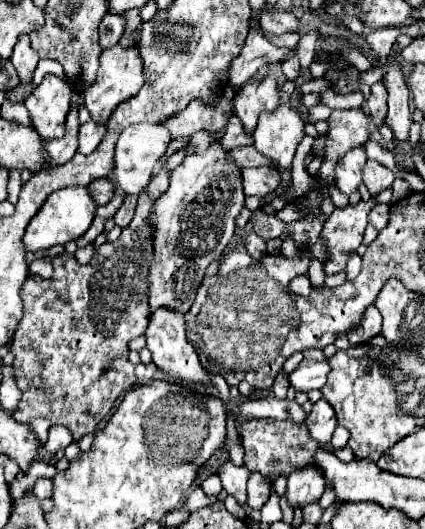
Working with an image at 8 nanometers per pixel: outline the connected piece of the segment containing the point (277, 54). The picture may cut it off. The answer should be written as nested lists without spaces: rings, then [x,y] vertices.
[[[252,20],[246,44],[236,60],[232,60],[232,72],[228,74],[228,82],[232,86],[244,86],[264,64],[280,62],[288,54],[284,54],[284,48],[274,46],[268,42],[260,32],[260,22]]]

